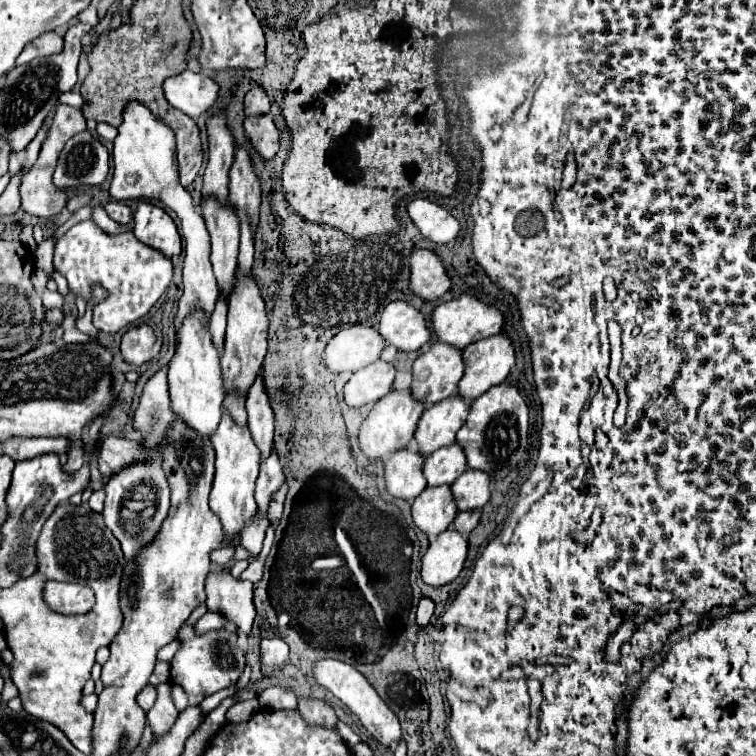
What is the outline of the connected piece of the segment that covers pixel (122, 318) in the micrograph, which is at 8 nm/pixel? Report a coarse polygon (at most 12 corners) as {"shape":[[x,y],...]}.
{"shape":[[93,221],[57,239],[73,295],[109,297],[93,325],[117,333],[169,287],[171,261]]}

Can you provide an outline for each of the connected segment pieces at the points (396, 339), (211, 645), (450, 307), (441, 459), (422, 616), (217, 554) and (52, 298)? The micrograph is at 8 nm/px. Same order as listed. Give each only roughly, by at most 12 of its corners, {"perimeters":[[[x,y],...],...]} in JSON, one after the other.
{"perimeters":[[[393,301],[379,333],[401,351],[419,351],[433,335],[409,301]],[[177,631],[171,683],[189,705],[229,687],[245,667],[237,633]],[[463,293],[435,307],[439,341],[465,349],[497,335],[501,309]],[[459,443],[425,459],[427,485],[451,485],[465,469]],[[421,597],[417,607],[417,623],[421,627],[429,623],[433,601],[429,597]],[[221,548],[211,552],[213,565],[224,567],[235,549]],[[45,288],[42,301],[45,308],[63,310],[64,299]]]}

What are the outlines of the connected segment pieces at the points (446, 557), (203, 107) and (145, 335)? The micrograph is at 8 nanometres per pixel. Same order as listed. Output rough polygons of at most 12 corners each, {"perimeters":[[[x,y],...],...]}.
{"perimeters":[[[447,529],[429,545],[421,577],[447,585],[461,573],[467,539]],[[205,73],[165,79],[173,107],[197,119],[215,103],[219,87]],[[149,325],[131,327],[121,339],[127,363],[143,365],[161,351]]]}

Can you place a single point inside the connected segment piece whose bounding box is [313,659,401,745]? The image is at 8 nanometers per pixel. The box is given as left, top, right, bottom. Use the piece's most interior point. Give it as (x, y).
(343, 680)

